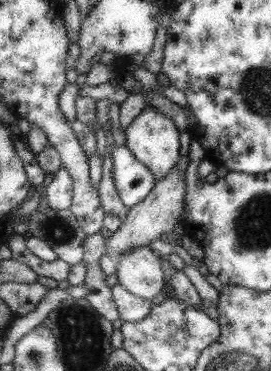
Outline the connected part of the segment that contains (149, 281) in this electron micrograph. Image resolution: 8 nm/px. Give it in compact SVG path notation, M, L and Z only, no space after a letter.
M148 246L126 250L115 259L116 284L130 295L150 302L165 289L165 266L166 261L159 260Z

